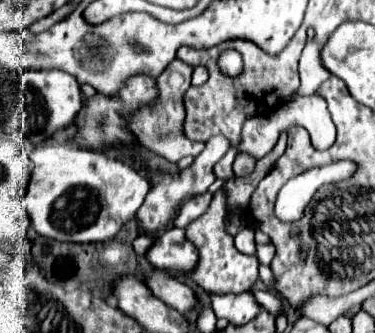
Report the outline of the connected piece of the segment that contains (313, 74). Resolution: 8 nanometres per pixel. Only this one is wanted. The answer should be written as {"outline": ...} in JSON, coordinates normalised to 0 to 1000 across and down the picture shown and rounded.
{"outline":[[[832,81],[821,87],[816,141],[805,153],[805,171],[800,171],[800,225],[805,225],[805,249],[789,267],[789,279],[779,279],[773,297],[837,279],[848,267],[848,255],[880,231],[880,219],[853,189],[853,135],[837,123],[837,87]]]}

